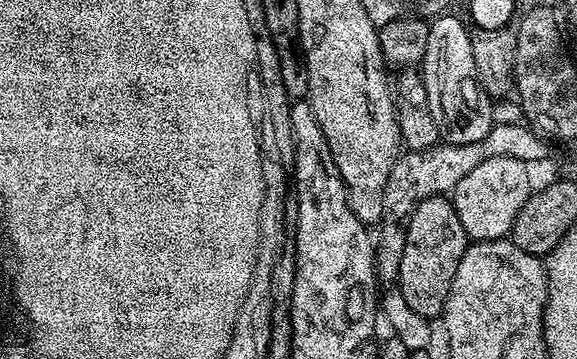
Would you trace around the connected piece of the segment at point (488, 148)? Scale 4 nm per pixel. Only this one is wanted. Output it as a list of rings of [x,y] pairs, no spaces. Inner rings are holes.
[[[496,122],[493,123],[490,134],[482,138],[482,142],[441,142],[424,152],[405,151],[396,159],[390,170],[390,178],[386,178],[386,190],[382,194],[382,218],[378,228],[380,240],[378,236],[378,243],[374,248],[376,279],[381,285],[400,279],[402,250],[406,250],[406,230],[417,204],[432,196],[451,194],[458,182],[462,182],[462,178],[466,178],[466,174],[470,174],[470,170],[474,170],[474,166],[478,166],[478,162],[486,158],[518,158],[529,166],[535,165],[535,160],[547,158],[549,141],[535,127],[524,124]]]

